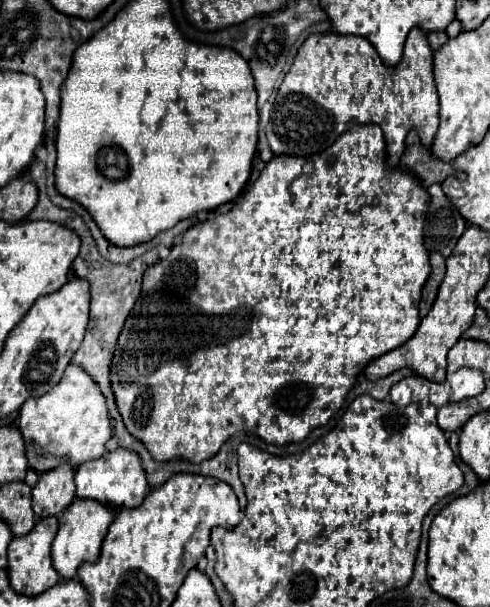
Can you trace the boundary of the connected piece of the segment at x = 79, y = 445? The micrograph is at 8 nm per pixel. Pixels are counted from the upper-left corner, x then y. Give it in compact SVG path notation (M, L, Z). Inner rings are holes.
M69 365L51 391L23 403L19 411L19 431L25 441L29 469L45 473L55 469L61 461L79 467L91 459L99 459L105 453L105 443L111 439L111 421L99 387L95 387L83 369Z

